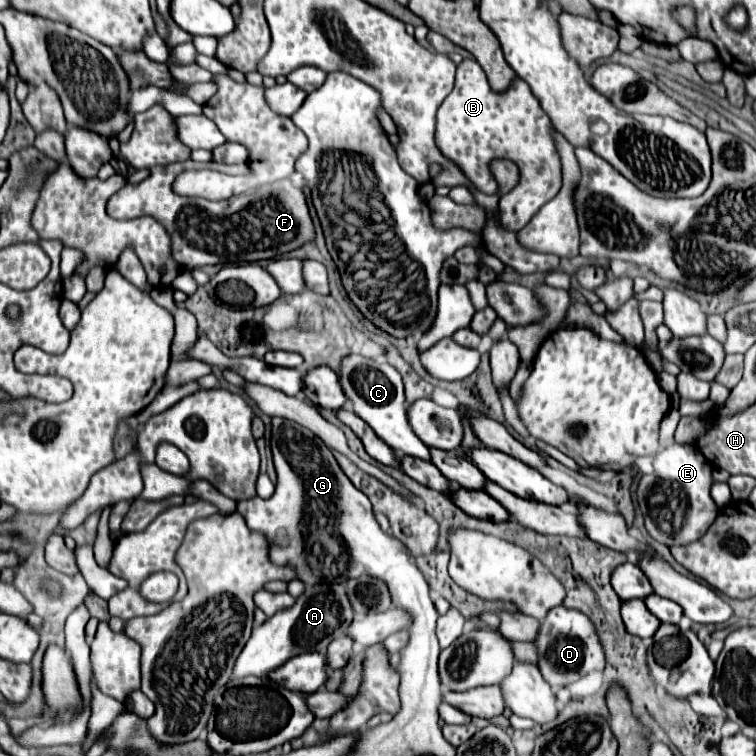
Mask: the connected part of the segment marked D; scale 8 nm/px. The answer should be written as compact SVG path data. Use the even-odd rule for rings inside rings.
M554 607L548 617L542 621L540 625L540 633L536 637L536 643L538 643L538 669L542 673L542 677L556 689L558 685L560 687L568 687L572 685L574 681L580 679L580 675L586 675L590 671L602 671L604 665L606 665L606 655L604 655L604 649L602 649L602 643L600 643L600 637L594 629L594 623L582 613L582 611L576 611L576 609L568 609L568 607Z

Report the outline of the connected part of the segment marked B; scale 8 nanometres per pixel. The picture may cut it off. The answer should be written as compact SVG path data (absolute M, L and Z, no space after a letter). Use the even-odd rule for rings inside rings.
M464 59L458 65L456 85L438 109L436 145L474 185L482 185L482 165L488 165L492 159L510 159L518 165L520 183L500 199L496 215L496 221L506 231L520 231L562 187L560 157L554 149L550 119L538 99L532 97L526 81L514 79L510 89L496 93L474 59Z

